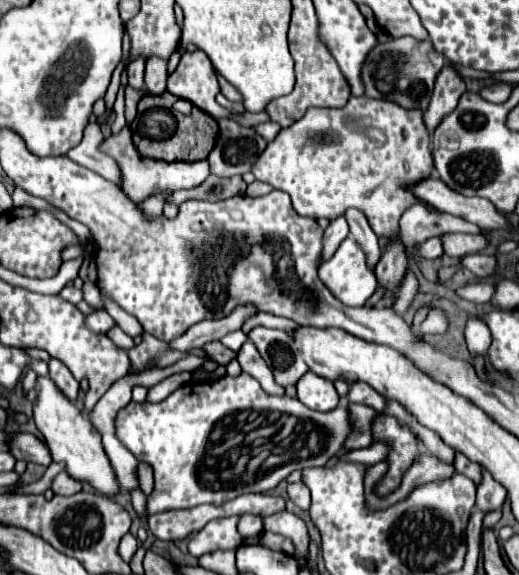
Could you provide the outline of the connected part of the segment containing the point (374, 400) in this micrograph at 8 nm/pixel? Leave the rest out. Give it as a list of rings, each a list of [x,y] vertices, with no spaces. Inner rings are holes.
[[[352,383],[350,391],[348,391],[348,401],[350,403],[364,403],[376,411],[384,411],[384,397],[380,393],[376,393],[372,387],[368,387],[366,383]]]

